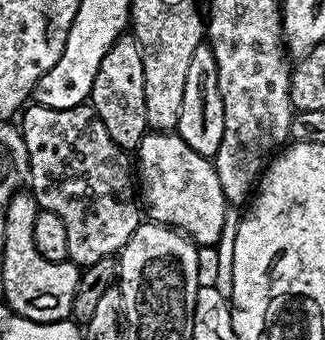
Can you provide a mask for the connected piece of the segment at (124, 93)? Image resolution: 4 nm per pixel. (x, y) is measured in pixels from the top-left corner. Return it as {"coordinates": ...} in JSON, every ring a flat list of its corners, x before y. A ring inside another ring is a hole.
{"coordinates":[[132,34,122,35,107,53,107,57,103,57,103,65,99,65,99,73,95,73,91,106,97,110,97,116,103,121,103,125,107,125,111,141,115,141,115,145,119,145,126,153,136,152,142,137,147,133,147,124,143,57,141,47]]}

